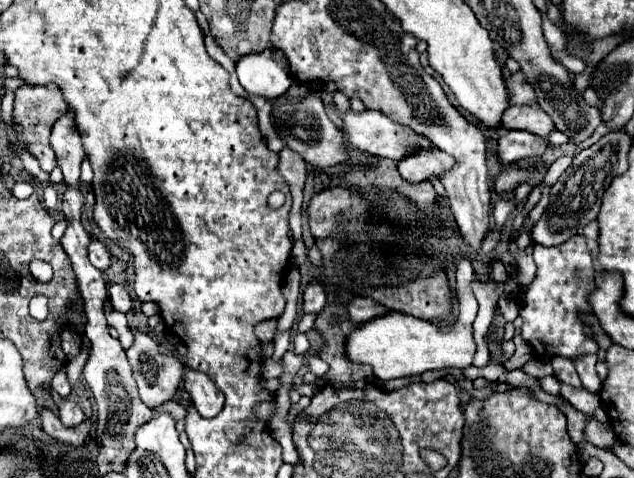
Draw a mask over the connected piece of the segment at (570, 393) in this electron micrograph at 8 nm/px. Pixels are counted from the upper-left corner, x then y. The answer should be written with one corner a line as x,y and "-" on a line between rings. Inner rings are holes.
559,383
561,385
561,395
579,411
583,413
593,413
597,407
601,407
601,401
599,401
599,395
597,393
591,393
587,389
575,389
571,385
565,385
565,383

